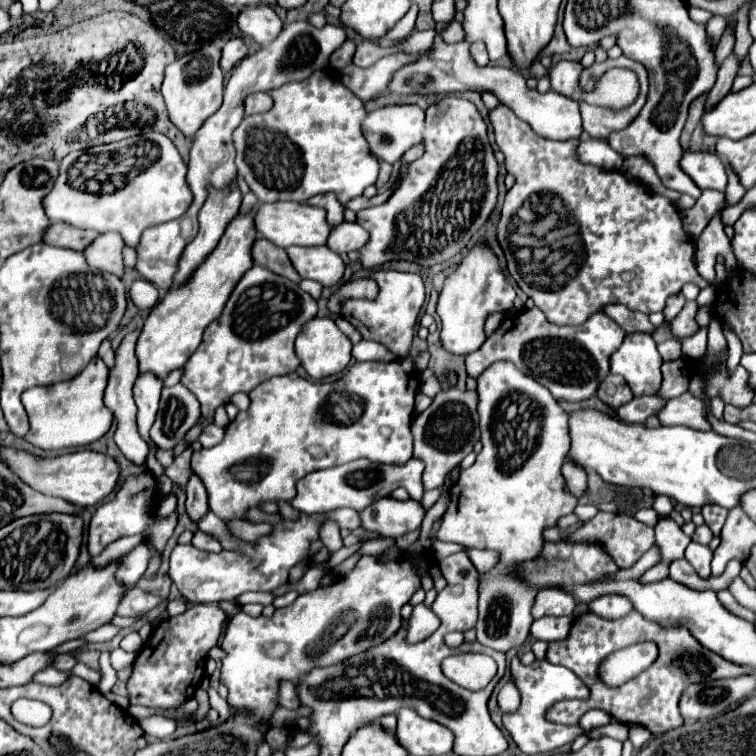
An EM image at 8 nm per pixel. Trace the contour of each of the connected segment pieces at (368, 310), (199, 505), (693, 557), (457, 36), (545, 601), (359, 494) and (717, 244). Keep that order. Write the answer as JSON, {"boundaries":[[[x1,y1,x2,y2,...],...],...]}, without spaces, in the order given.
{"boundaries":[[[392,269,372,271,368,273,368,279,376,281,380,287,376,299,346,299,342,301,340,315,350,321,364,339,378,341,386,345,396,357,404,357,410,349,414,323,424,303,424,281,416,273,400,273]],[[192,473,188,485,186,485,186,511,192,517,192,521,198,521,208,511,208,493,202,485,202,479]],[[692,541,686,547,686,559,700,577,710,577,710,547]],[[452,21,448,28,441,33,441,37,446,43,454,43,463,40,465,33,461,23]],[[548,587,548,589,540,589,534,605,532,605,532,617,540,619,546,615,572,615,574,611,574,599,570,599,568,595,564,595,560,589]],[[356,459,332,469,322,469,322,471,312,471,306,477,302,477,296,483,296,497,290,501,290,505,296,511,302,513,322,513,322,511,332,511,332,509,340,509,340,507,350,507,356,511,362,511,364,507,372,505,376,499,388,497,394,489,404,487,408,489,410,497,420,501,424,487,420,481,420,475,424,471,424,463,420,463,418,459,408,459,404,465,380,465,380,463,372,463,368,459]],[[720,215,714,217,702,231,702,235,696,239,696,267,710,285,714,285,714,265,718,255,722,255,724,259,734,257,730,239,726,237,724,227,720,223]]]}

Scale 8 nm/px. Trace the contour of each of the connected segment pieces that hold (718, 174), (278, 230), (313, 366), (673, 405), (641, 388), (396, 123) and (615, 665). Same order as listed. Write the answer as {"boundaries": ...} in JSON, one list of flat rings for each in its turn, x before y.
{"boundaries":[[[684,151,680,167,700,189,716,189,716,191,726,189,724,163,716,153]],[[280,201,280,203,262,203,256,207,254,215,256,231,276,243,278,247,290,247,290,245,324,245,326,237,330,233,330,225,326,223,326,211,318,207,310,207,296,201]],[[330,317,310,319,296,337,296,355,312,379,340,373,350,363,352,343]],[[682,393,666,403,666,407,658,413,662,425,684,425,698,431,708,431,708,403,692,393]],[[626,335,622,347,610,357,610,371,622,375,634,396,654,395,662,382,662,357,652,335]],[[392,105,392,107,382,107,378,111,368,113,368,119,362,125,364,137,370,145,370,151,388,163,398,163,402,155,422,139,424,135,424,111,416,105]],[[636,643,614,651,608,659,604,659,604,663,600,663,600,679,604,679,610,687,620,687,628,679,646,671,656,661,656,655,656,643]]]}

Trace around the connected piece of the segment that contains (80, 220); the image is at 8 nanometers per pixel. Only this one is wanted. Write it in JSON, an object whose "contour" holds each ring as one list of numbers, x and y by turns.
{"contour":[[158,133,158,145,160,157,154,161,144,173,140,173,136,179,132,179,124,189,118,189,110,195,106,193,86,193,70,187,64,181,64,173,58,175,52,191,44,197,44,213,50,221,64,221,72,223,72,227,80,229,94,229,98,233,120,233,124,243,128,247,136,247,140,241,140,235,146,227,158,225,170,219,180,217,186,213,186,209,192,203,192,191,186,185,186,163,178,155,176,147,170,139]]}

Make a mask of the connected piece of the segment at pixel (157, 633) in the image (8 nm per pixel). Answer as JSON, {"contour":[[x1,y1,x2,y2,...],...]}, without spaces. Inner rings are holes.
{"contour":[[192,605,186,613,170,617,154,629,148,643,142,645,134,671,126,683,132,705,146,707,180,707,194,697,204,675,204,659,222,635,226,613,218,605]]}

